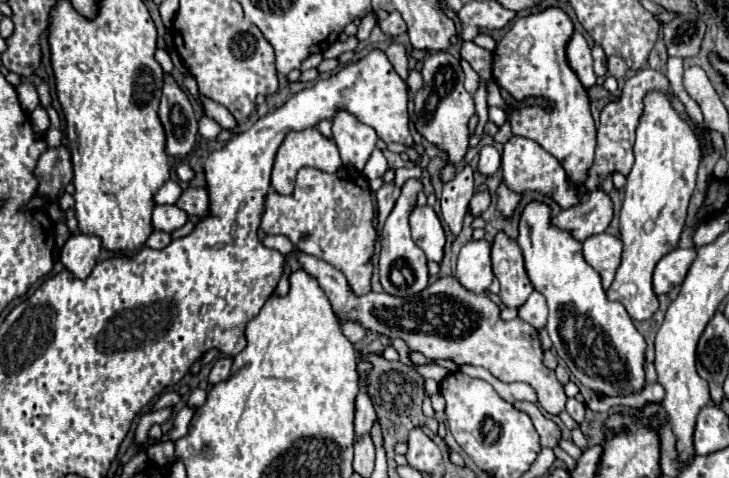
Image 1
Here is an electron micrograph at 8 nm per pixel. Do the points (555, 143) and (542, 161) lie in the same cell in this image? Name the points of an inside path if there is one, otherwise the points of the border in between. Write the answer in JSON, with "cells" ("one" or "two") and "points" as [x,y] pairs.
{"cells":"two","points":[[525,138],[538,142],[549,154],[552,154],[559,160],[560,167],[563,167],[567,175]]}

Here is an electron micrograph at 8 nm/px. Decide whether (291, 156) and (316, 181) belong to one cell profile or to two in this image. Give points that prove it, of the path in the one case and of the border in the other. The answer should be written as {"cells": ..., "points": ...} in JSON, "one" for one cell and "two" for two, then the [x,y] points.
{"cells":"two","points":[[270,189],[273,189],[277,194],[288,196],[293,193],[298,173],[303,168],[316,168],[321,172],[333,173],[342,168],[342,165]]}

